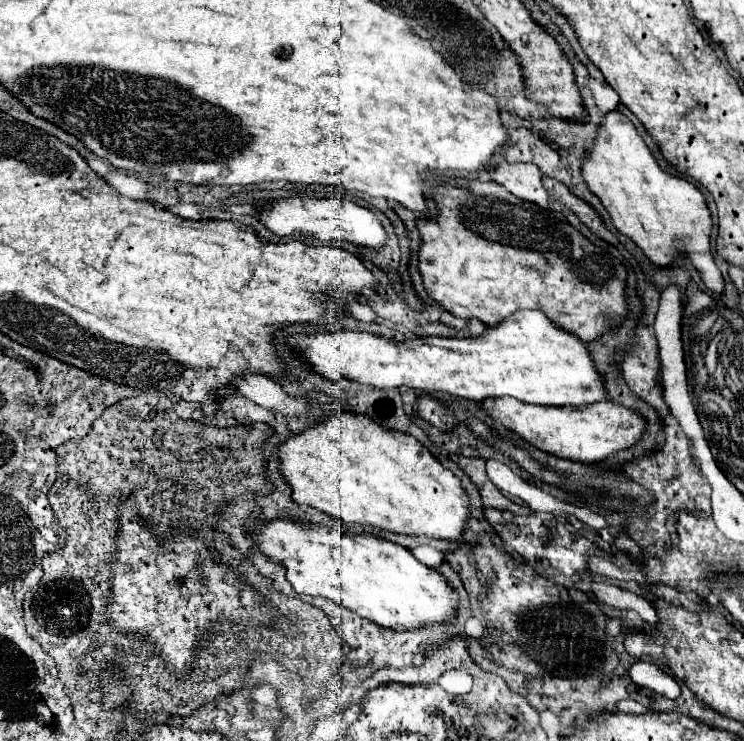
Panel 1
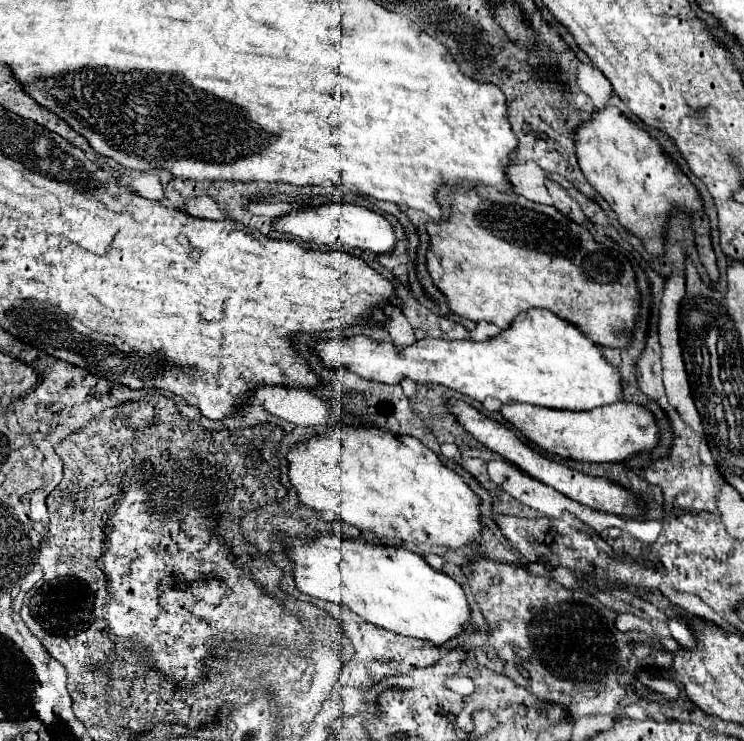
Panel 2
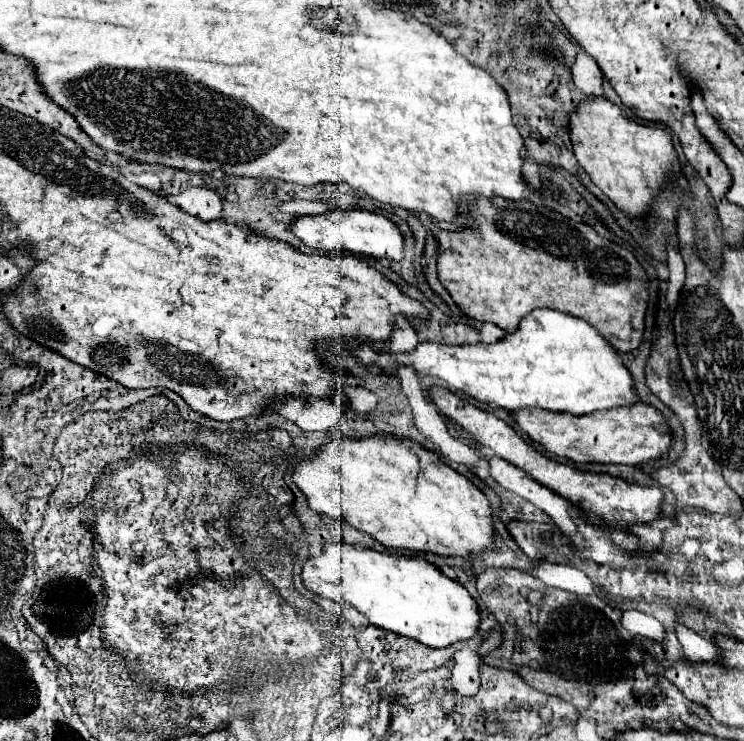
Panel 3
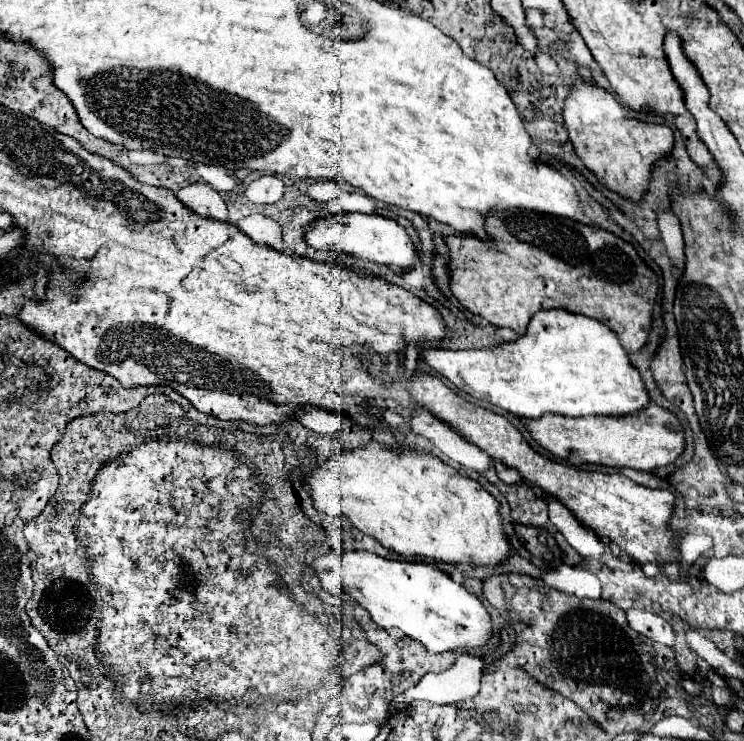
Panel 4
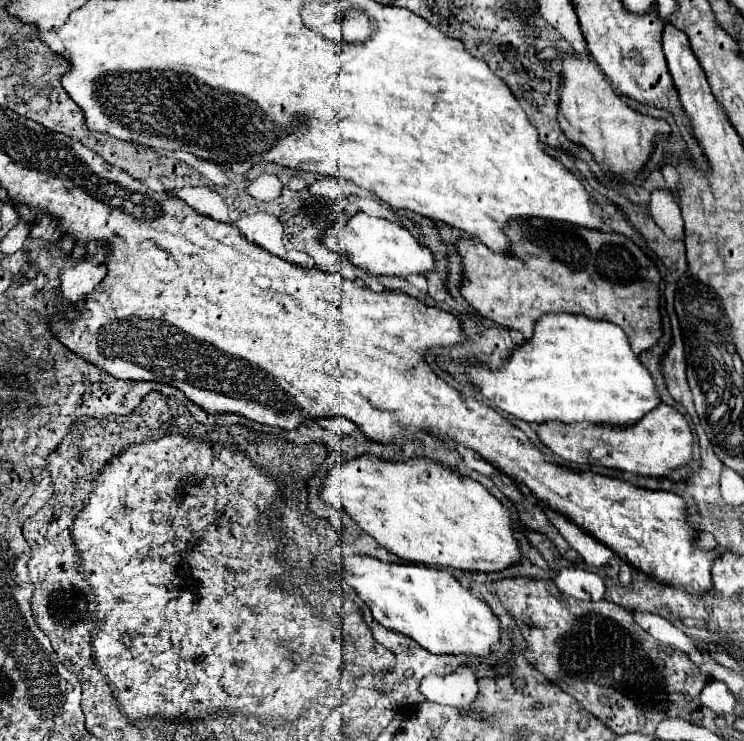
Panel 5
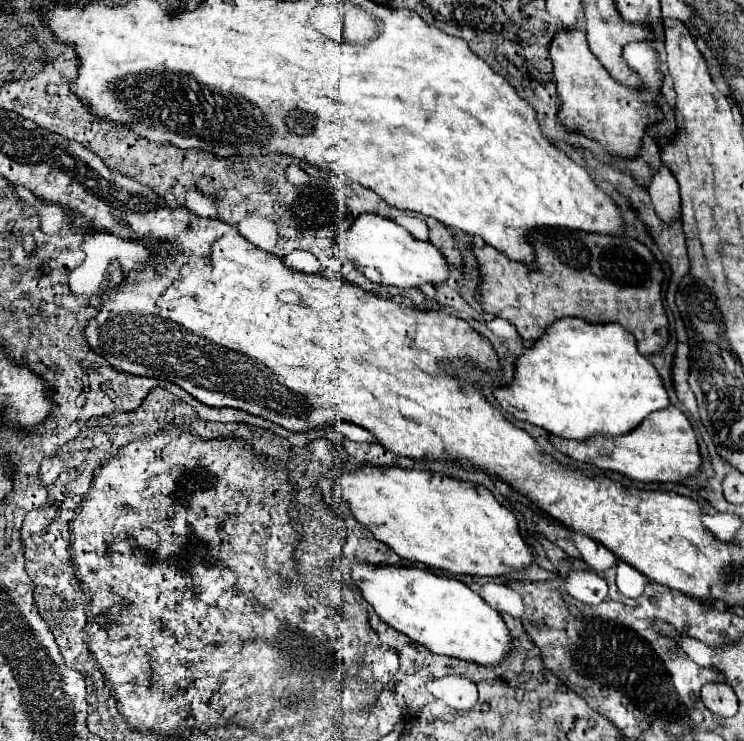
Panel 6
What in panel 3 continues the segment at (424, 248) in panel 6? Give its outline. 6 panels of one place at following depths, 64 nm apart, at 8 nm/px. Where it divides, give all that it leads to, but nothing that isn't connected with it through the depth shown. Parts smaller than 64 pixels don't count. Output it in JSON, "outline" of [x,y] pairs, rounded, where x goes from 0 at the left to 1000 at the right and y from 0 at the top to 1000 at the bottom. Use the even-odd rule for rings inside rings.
{"outline":[[[441,283],[435,289],[425,291],[401,291],[390,300],[390,310],[398,321],[403,321],[411,332],[422,337],[468,337],[468,340],[481,340],[481,343],[495,343],[495,345],[516,345],[516,348],[530,348],[538,351],[543,340],[543,324],[532,308],[530,300],[522,294],[495,286],[495,283]]]}

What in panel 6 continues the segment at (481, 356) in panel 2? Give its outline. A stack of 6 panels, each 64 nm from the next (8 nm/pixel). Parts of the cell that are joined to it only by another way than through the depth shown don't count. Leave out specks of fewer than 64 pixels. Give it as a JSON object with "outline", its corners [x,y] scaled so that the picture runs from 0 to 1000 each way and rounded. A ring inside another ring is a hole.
{"outline":[[[761,429],[739,437],[734,453],[707,470],[691,489],[691,510],[664,526],[669,545],[691,564],[726,575],[747,588],[785,594],[788,588],[836,588],[852,580],[874,556],[901,548],[898,532],[882,497],[855,472],[855,456],[831,437],[788,437],[788,432]]]}

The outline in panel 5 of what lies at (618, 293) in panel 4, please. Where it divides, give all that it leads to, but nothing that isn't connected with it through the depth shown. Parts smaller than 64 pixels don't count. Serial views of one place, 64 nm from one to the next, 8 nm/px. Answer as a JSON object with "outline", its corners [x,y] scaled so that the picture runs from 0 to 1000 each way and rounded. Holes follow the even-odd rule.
{"outline":[[[723,294],[680,302],[680,318],[685,318],[685,345],[664,343],[645,327],[621,321],[613,327],[624,356],[618,397],[651,429],[677,443],[699,445],[704,456],[712,456],[718,435],[737,421],[785,424],[833,440],[852,478],[884,462],[890,453],[884,418],[887,370],[849,324],[828,313]]]}

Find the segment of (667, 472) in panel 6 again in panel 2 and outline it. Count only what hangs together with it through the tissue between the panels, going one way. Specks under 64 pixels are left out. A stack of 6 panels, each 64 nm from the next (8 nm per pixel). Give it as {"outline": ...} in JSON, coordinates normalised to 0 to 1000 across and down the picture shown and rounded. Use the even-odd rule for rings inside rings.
{"outline":[[[847,543],[796,551],[796,556],[739,556],[739,551],[712,545],[675,545],[672,559],[728,607],[780,623],[836,623],[884,599],[884,578],[876,559]]]}

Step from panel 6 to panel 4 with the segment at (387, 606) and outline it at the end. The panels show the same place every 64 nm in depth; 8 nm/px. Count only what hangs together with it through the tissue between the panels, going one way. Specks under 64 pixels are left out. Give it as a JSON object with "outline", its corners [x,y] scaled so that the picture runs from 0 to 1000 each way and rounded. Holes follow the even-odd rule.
{"outline":[[[457,740],[427,750],[417,764],[435,796],[449,802],[452,777],[460,796],[495,823],[503,842],[516,850],[535,848],[548,861],[567,866],[578,880],[645,874],[656,869],[661,842],[648,812],[583,761],[522,756],[503,745]]]}

